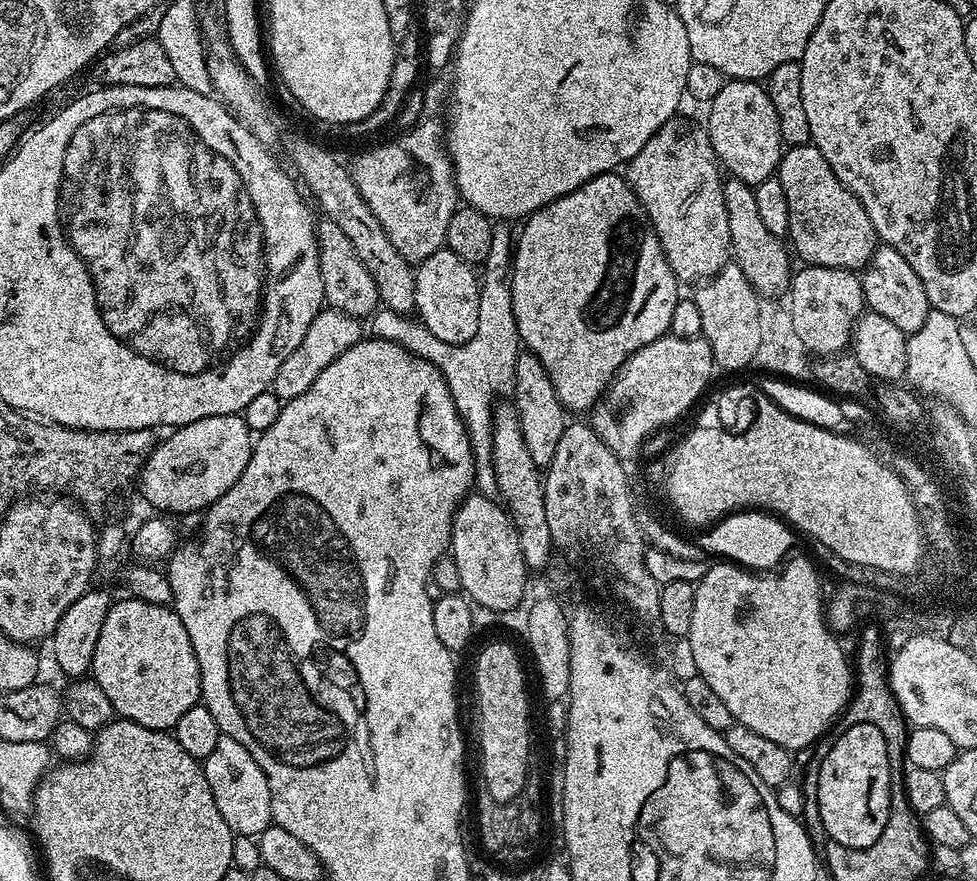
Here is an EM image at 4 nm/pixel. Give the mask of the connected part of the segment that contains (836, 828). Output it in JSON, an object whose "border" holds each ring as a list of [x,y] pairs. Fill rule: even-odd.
{"border":[[[856,725],[839,738],[833,750],[821,762],[818,774],[818,810],[821,812],[823,835],[831,843],[865,848],[874,846],[882,834],[892,811],[890,802],[890,758],[886,758],[886,738],[882,738],[878,726]]]}

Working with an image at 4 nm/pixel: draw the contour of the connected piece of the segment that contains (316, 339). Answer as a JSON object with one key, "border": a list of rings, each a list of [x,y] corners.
{"border":[[[323,307],[320,313],[310,322],[310,327],[306,330],[306,335],[302,337],[302,342],[298,342],[298,347],[286,357],[286,362],[278,366],[278,374],[272,375],[270,390],[282,402],[298,398],[298,394],[310,390],[310,385],[338,358],[338,354],[346,354],[350,346],[354,346],[361,340],[361,321],[350,314],[342,314],[336,308]]]}

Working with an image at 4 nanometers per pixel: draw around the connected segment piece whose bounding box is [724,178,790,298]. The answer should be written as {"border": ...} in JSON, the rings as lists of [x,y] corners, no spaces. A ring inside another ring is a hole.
{"border":[[[735,178],[724,180],[724,201],[726,214],[730,222],[731,259],[741,268],[761,297],[772,296],[775,292],[783,293],[790,284],[790,267],[788,268],[789,249],[779,236],[766,230],[762,218],[758,215],[758,202],[754,202],[756,193],[753,185]]]}

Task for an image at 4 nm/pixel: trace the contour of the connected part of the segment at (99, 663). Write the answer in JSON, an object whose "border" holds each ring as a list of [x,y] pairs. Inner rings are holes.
{"border":[[[129,598],[117,599],[102,622],[102,635],[92,659],[91,679],[102,688],[117,717],[138,722],[138,726],[153,728],[159,732],[175,729],[178,718],[186,710],[201,703],[200,671],[198,658],[194,658],[194,646],[190,646],[190,634],[171,607],[154,605],[150,602]]]}

